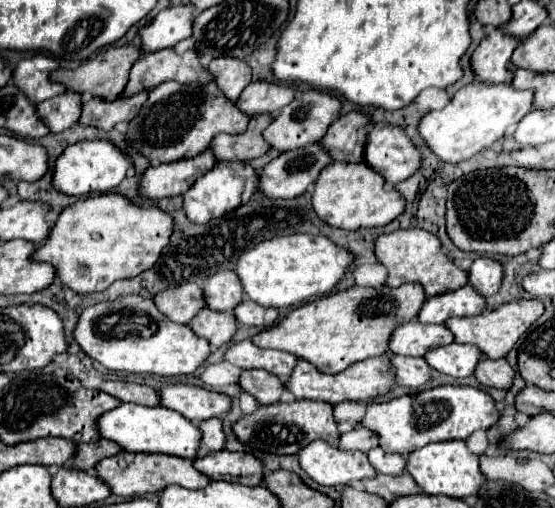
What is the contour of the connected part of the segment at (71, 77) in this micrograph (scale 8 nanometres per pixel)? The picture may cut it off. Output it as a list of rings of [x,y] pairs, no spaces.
[[[124,45],[124,47],[110,47],[106,51],[100,51],[96,57],[80,65],[78,69],[58,69],[52,73],[52,81],[64,83],[70,91],[82,93],[82,95],[92,95],[92,97],[104,97],[104,99],[118,99],[126,87],[128,81],[128,71],[134,65],[134,61],[142,55],[142,51],[134,45]]]

